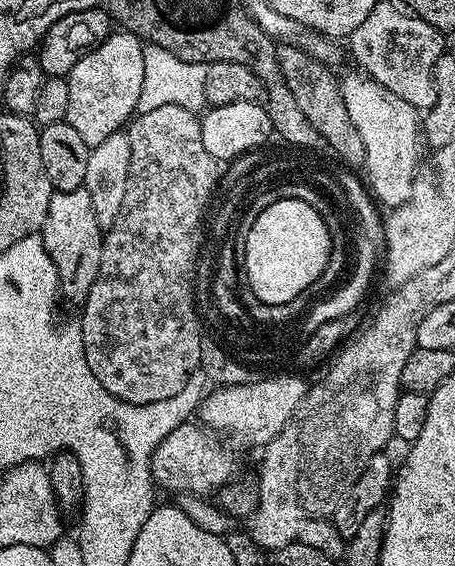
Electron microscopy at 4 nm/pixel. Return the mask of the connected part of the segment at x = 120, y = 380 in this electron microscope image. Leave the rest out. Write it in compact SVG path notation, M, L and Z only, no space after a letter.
M168 105L167 107L157 107L155 111L137 113L128 122L127 132L131 143L131 167L127 175L127 195L123 195L123 207L119 211L115 223L104 234L101 242L99 275L87 295L83 308L80 310L80 313L82 313L81 317L79 316L79 324L83 335L83 347L87 355L87 363L91 367L91 371L95 371L95 379L99 379L99 383L103 383L103 387L107 387L107 391L111 391L111 395L115 395L119 400L132 405L146 405L147 403L159 403L161 399L171 399L171 395L173 395L171 385L167 385L167 351L151 351L151 347L153 347L151 341L155 337L153 331L155 329L159 331L159 323L161 321L167 323L169 309L175 307L175 311L179 313L179 305L185 305L185 303L179 303L179 299L195 297L195 291L189 287L189 261L194 252L193 233L203 231L201 220L205 217L205 208L208 207L213 192L219 189L219 162L211 155L211 151L207 151L207 147L203 147L201 123L198 114L191 109Z

